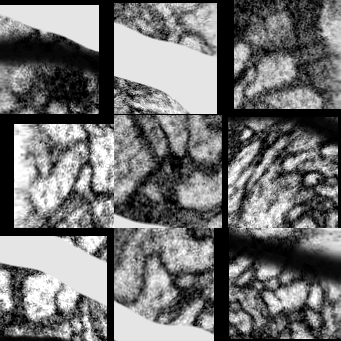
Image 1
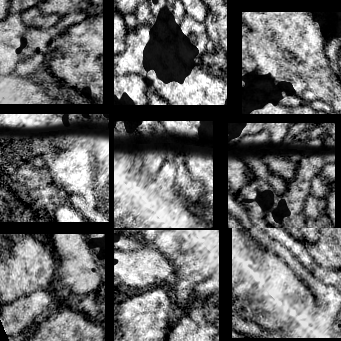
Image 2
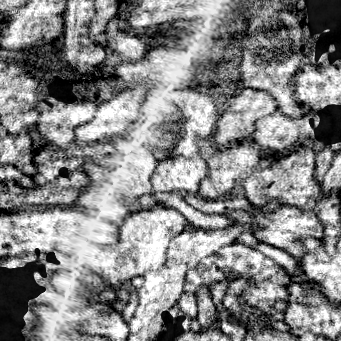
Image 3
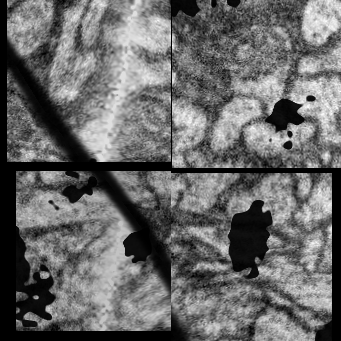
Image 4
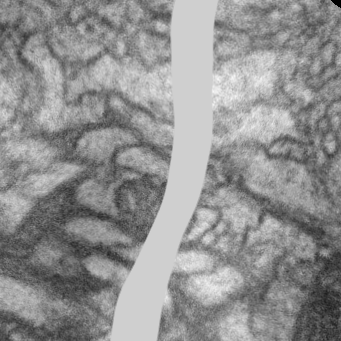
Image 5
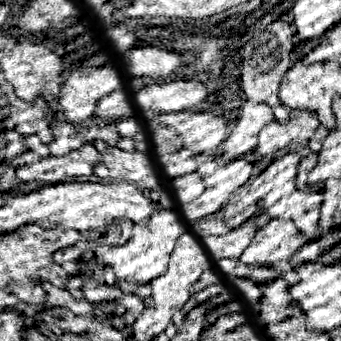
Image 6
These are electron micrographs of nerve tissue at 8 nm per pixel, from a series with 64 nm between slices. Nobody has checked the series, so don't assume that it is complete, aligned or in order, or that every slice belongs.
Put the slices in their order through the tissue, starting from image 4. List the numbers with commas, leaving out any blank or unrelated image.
4, 3, 6, 5, 1, 2

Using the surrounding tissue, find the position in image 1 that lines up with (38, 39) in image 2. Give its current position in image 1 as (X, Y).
(113, 194)

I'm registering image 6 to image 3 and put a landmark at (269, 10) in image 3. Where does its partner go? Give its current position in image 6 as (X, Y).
(260, 27)

